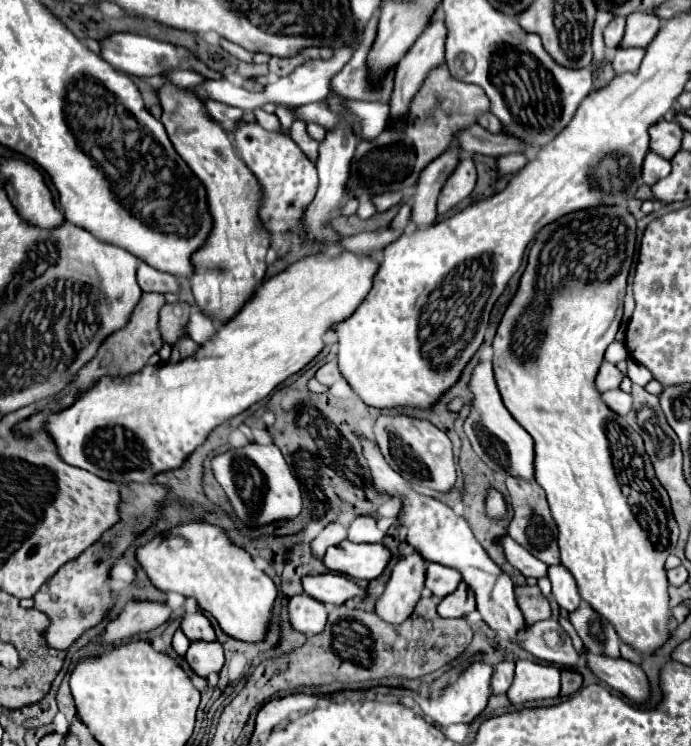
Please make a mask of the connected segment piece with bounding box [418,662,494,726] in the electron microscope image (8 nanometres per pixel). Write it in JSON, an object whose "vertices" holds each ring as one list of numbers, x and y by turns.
{"vertices":[[472,662,454,684,446,686,442,690,442,694,438,698,422,698,418,696,420,708,426,716,430,716,434,722,438,722,440,726,446,724,456,724,456,722,472,722,488,704,488,698,492,696,492,688,490,688,490,680,492,680,492,672,494,668,486,662]]}

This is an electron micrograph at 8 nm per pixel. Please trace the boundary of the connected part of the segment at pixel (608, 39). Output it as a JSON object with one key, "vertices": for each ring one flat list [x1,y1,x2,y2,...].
{"vertices":[[616,16,604,30,604,42,608,48,616,48,618,42,622,40,622,34,624,34,624,26,626,26,626,18,620,18]]}

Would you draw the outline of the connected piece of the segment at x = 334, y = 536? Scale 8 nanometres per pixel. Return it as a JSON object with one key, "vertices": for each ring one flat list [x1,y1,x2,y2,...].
{"vertices":[[340,522,328,524,328,526,312,540,312,544,310,544,314,556,316,556,316,558,322,558,330,546,338,546,342,540,346,540,346,534,348,534,348,528,342,526]]}

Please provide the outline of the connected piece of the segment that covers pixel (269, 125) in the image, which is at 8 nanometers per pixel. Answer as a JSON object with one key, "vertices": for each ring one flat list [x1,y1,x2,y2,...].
{"vertices":[[256,108,252,110,252,114,256,116,256,122,264,128,264,130,274,130,274,132,280,132,280,120,268,112,264,112,262,108]]}

